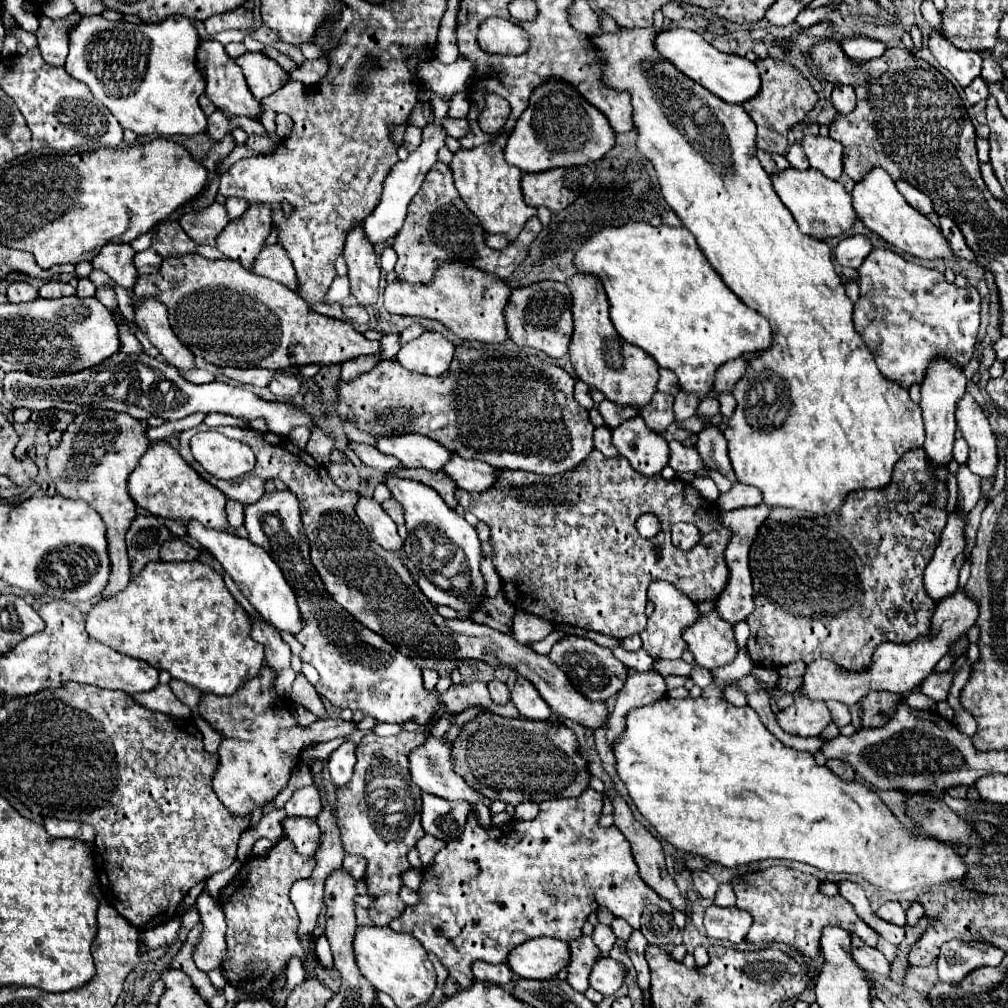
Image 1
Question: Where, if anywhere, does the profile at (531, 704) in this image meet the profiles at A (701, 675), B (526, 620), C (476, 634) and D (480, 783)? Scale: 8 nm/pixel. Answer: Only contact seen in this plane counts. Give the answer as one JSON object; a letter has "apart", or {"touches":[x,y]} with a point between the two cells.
{"A":"apart","B":"apart","C":{"touches":[538,692]},"D":{"touches":[534,719]}}

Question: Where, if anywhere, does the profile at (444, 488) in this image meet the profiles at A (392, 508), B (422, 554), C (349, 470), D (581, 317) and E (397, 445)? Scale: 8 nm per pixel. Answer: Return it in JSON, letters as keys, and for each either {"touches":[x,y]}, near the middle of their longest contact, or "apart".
{"A":"apart","B":{"touches":[428,486]},"C":"apart","D":"apart","E":{"touches":[425,469]}}

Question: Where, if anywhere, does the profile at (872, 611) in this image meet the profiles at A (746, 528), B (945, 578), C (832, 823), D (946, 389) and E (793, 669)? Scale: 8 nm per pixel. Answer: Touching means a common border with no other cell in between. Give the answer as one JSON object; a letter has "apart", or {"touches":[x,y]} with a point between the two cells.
{"A":{"touches":[748,565]},"B":{"touches":[929,562]},"C":{"touches":[749,656]},"D":{"touches":[926,461]},"E":{"touches":[792,662]}}

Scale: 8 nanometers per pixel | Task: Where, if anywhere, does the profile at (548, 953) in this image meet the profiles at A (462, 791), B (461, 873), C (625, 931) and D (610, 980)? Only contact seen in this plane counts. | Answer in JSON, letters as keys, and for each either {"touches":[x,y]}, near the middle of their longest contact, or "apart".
{"A":"apart","B":{"touches":[535,938]},"C":"apart","D":"apart"}

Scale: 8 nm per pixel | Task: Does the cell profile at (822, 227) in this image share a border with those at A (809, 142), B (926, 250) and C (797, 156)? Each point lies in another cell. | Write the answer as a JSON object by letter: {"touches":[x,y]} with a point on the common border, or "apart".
{"A":{"touches":[824,174]},"B":{"touches":[853,206]},"C":{"touches":[799,169]}}

